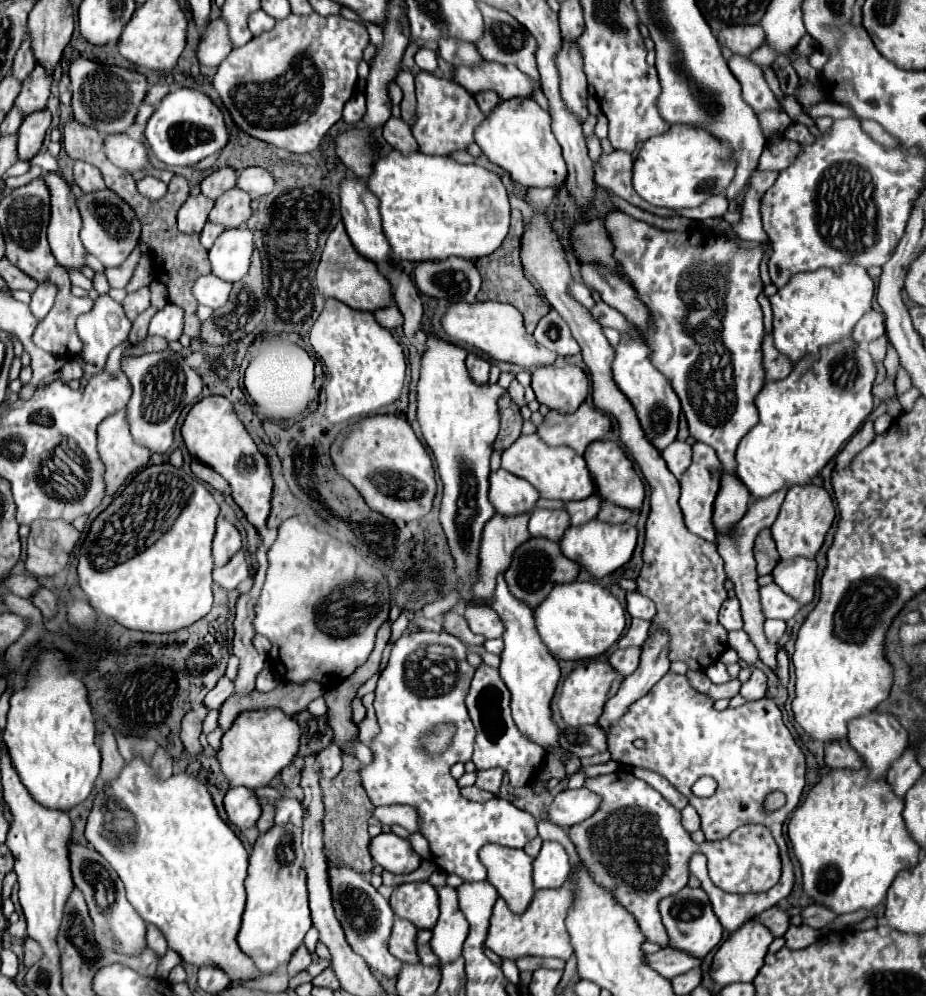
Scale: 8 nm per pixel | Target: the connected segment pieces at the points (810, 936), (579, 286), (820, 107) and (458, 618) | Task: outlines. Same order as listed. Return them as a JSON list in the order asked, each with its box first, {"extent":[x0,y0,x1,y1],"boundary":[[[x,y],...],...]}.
[{"extent":[784,927,818,949],"boundary":[[[790,927],[784,935],[784,947],[788,949],[802,949],[818,939],[818,931],[810,927]]]},{"extent":[568,281,594,309],"boundary":[[[572,281],[572,283],[568,285],[568,295],[570,295],[572,299],[576,299],[580,305],[584,305],[586,309],[590,309],[590,307],[594,305],[594,299],[590,297],[590,289],[588,289],[584,283]]]},{"extent":[802,101,855,119],"boundary":[[[822,101],[808,109],[802,108],[802,111],[813,119],[824,116],[829,116],[832,119],[855,117],[849,108],[831,101]]]},{"extent":[444,611,486,645],"boundary":[[[448,611],[446,613],[444,631],[456,635],[466,645],[484,645],[484,641],[486,641],[486,639],[482,639],[482,635],[472,633],[470,627],[468,627],[468,623],[466,623],[466,619],[460,613],[456,613],[456,611]]]}]

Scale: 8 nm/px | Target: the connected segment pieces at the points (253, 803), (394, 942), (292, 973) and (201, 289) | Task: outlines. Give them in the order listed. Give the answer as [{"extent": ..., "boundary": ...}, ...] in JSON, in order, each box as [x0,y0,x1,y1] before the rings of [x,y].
[{"extent":[224,787,262,829],"boundary":[[[230,787],[224,797],[224,809],[228,819],[240,829],[256,825],[262,813],[262,805],[256,793],[246,787]]]},{"extent":[388,919,418,963],"boundary":[[[394,919],[392,925],[392,935],[388,939],[388,949],[394,957],[398,957],[400,961],[406,963],[416,963],[418,955],[416,955],[416,947],[414,947],[414,939],[416,939],[416,925],[412,925],[408,919]]]},{"extent":[286,945,312,977],"boundary":[[[302,945],[302,947],[294,953],[294,959],[290,961],[290,967],[286,967],[288,977],[296,977],[298,973],[306,971],[306,969],[310,967],[310,963],[312,963],[312,955],[310,955],[308,949]]]},{"extent":[194,275,232,309],"boundary":[[[204,275],[200,279],[196,279],[194,283],[194,297],[198,303],[206,305],[206,307],[212,307],[212,309],[220,309],[226,301],[228,301],[228,293],[230,293],[232,285],[218,279],[216,275]]]}]

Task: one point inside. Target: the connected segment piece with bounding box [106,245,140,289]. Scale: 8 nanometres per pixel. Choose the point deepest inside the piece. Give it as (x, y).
(118, 277)

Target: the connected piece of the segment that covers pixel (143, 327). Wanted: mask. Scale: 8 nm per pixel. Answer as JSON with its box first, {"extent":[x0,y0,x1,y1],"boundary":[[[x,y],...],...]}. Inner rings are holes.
{"extent":[128,307,156,345],"boundary":[[[148,307],[148,309],[146,309],[146,311],[132,323],[132,329],[128,337],[131,345],[138,345],[138,343],[146,337],[146,333],[148,333],[148,323],[150,323],[150,319],[152,319],[154,313],[156,313],[154,307]]]}

